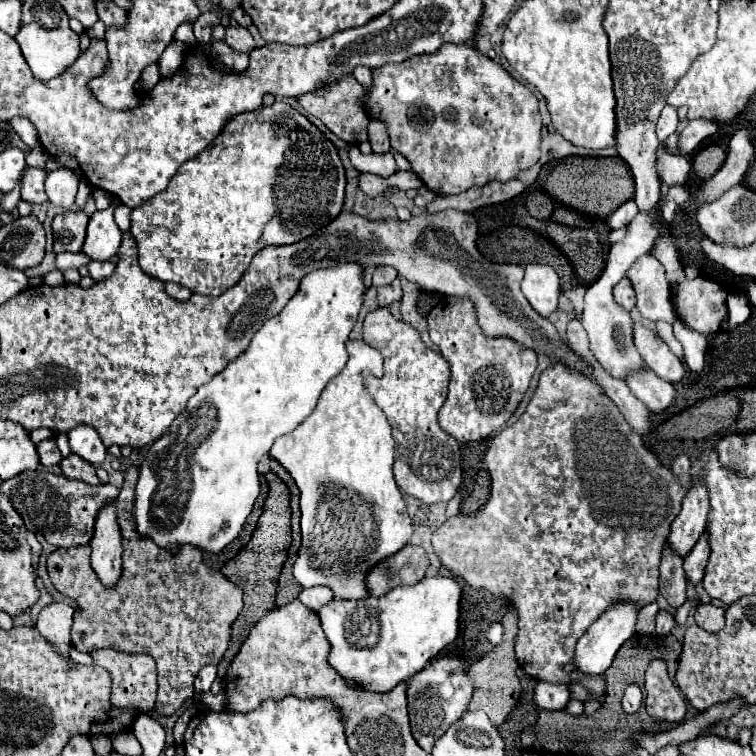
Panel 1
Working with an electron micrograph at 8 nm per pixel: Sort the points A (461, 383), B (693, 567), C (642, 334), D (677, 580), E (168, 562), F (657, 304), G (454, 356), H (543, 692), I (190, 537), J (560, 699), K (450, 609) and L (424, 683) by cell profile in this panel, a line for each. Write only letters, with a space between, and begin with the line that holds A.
A G
B
C
D
E
F
H J
I
K
L

